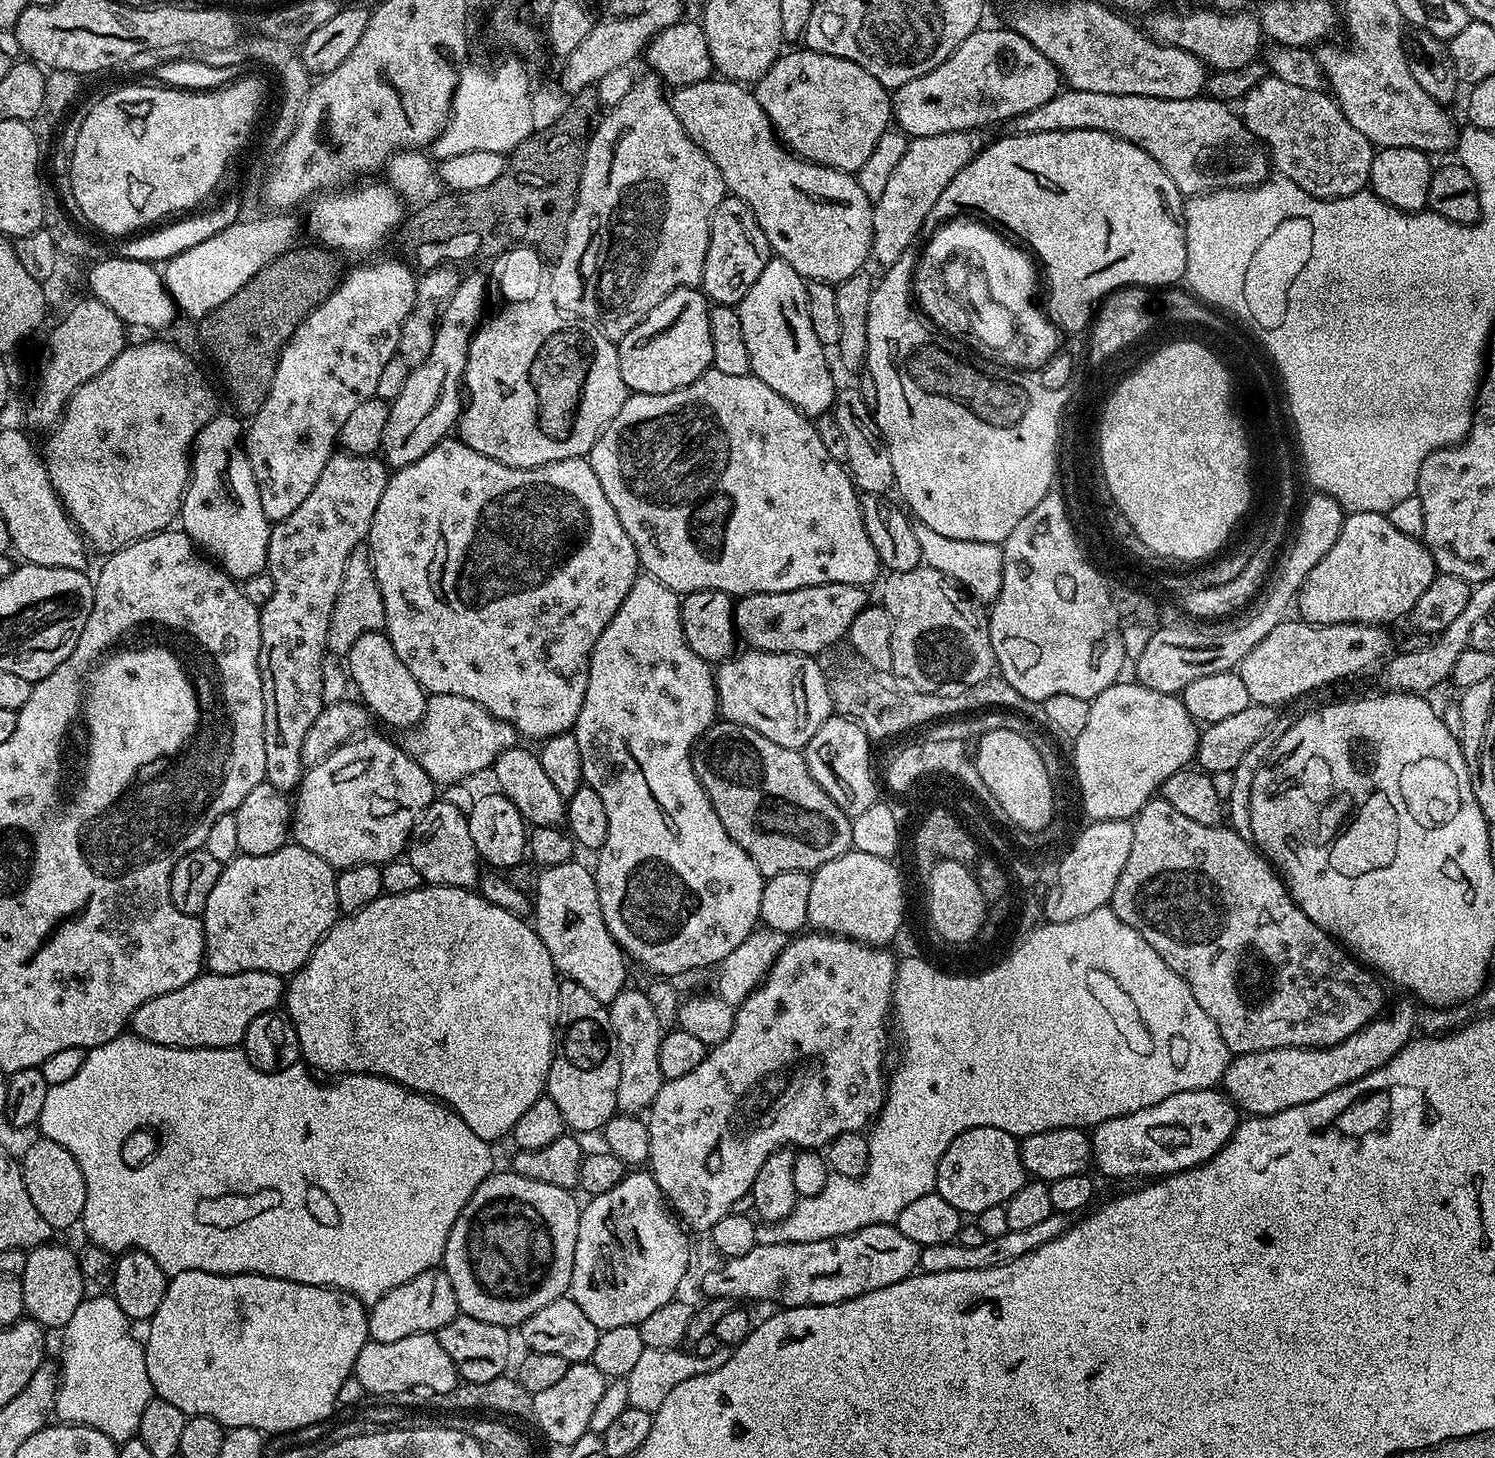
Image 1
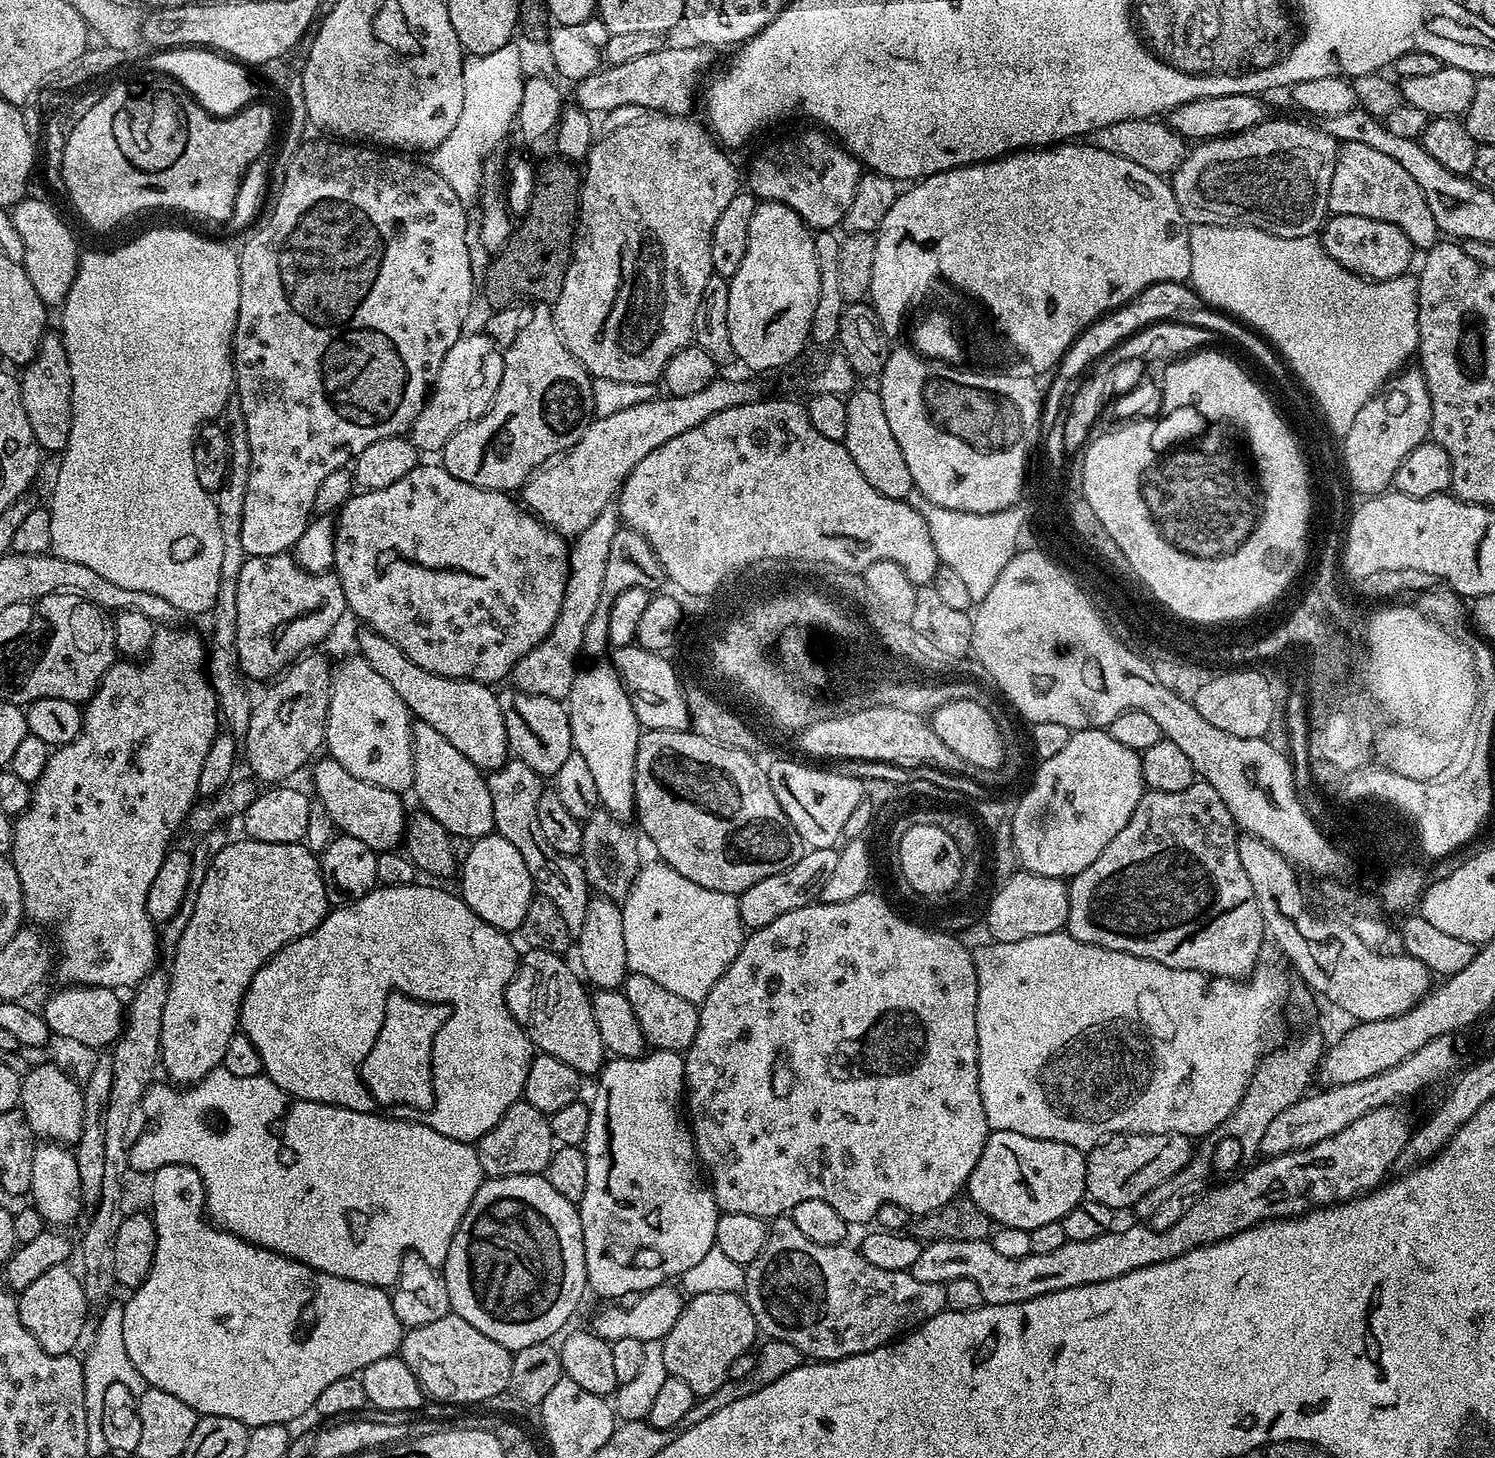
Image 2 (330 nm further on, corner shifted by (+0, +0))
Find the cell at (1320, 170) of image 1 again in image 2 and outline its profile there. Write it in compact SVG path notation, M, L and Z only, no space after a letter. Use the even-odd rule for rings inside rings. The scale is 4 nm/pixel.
M1363 142L1339 145L1334 178L1330 178L1328 211L1334 216L1358 214L1361 218L1390 222L1401 228L1420 250L1431 248L1438 240L1434 214L1430 214L1422 190L1418 190L1418 182L1410 178L1410 170L1394 162L1390 154L1382 154L1382 150L1374 150L1374 146L1366 146Z

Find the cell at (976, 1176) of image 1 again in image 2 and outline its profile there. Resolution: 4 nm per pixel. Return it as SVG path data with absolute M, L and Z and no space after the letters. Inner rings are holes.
M1010 1130L989 1131L982 1158L970 1174L966 1196L1000 1226L1033 1232L1046 1222L1060 1222L1086 1196L1086 1156L1066 1142L1026 1138Z

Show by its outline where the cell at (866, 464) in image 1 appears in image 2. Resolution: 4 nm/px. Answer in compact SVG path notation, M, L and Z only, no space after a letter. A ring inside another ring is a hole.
M860 386L848 393L846 397L846 438L842 442L850 458L854 458L858 470L862 470L862 478L866 478L866 482L870 482L870 486L874 486L878 494L886 494L886 498L895 500L907 500L912 495L914 489L910 478L910 466L906 466L906 458L902 456L902 449L890 430L890 422L886 422L886 410L882 410L882 398L875 387Z

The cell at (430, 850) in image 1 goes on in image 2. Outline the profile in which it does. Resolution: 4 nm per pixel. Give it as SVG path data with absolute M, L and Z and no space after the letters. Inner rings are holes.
M334 759L319 760L311 765L312 784L316 787L314 796L322 802L322 806L326 806L326 814L330 814L337 829L345 836L358 838L358 842L366 842L366 846L373 848L376 853L399 849L404 839L406 823L406 811L404 812L404 804L400 801L401 793L354 778L354 774L347 772Z

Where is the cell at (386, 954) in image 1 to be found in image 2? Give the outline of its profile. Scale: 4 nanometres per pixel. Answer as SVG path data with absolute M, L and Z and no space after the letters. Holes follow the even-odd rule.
M423 882L406 886L390 886L389 888L377 886L370 894L358 898L353 904L333 907L313 932L290 942L282 950L275 952L262 966L262 970L258 970L258 974L254 974L240 1003L238 1028L243 1035L250 1038L250 1042L254 1042L254 1050L258 1050L258 1054L262 1054L263 1075L269 1076L279 1086L281 1093L297 1100L333 1104L355 1112L375 1113L378 1103L360 1077L360 1068L370 1052L370 1048L374 1046L375 1039L378 1038L388 996L392 992L400 992L402 995L412 996L414 999L452 1005L449 1020L438 1030L433 1044L432 1074L436 1102L431 1111L427 1113L426 1122L434 1130L438 1130L438 1134L446 1134L446 1138L454 1138L454 1142L475 1145L476 1141L481 1140L487 1132L494 1130L494 1126L498 1126L498 1118L502 1118L502 1114L506 1114L506 1110L510 1110L510 1106L514 1106L517 1100L523 1097L526 1074L532 1065L534 1045L528 1039L524 1025L519 1024L512 1016L512 1011L508 1009L506 1002L508 983L516 972L518 951L516 952L515 946L512 945L513 937L509 933L490 926L490 922L482 922L482 918L478 918L478 914L474 914L474 910L470 910L470 906L466 906L463 896L455 891L452 892L447 892L444 888L431 888L430 885L423 884Z

